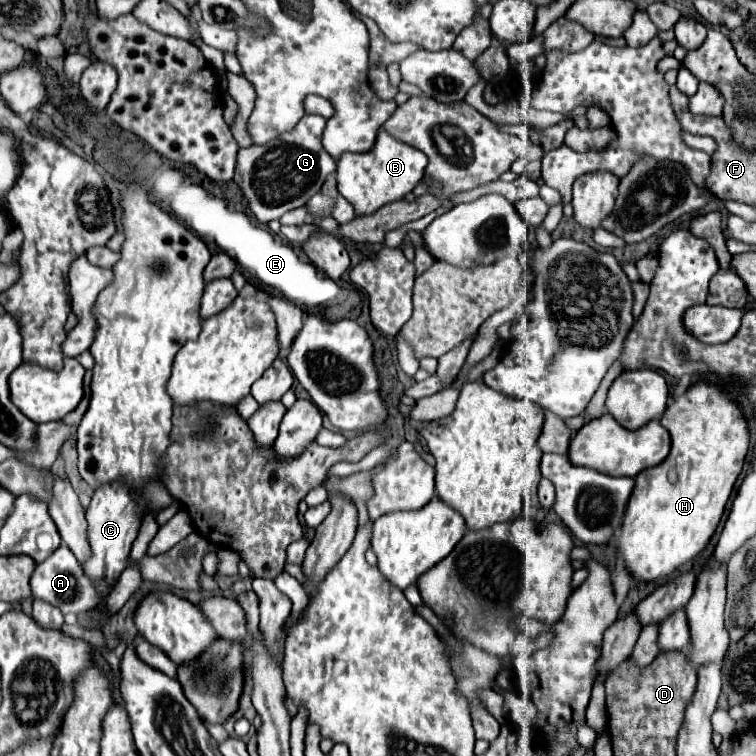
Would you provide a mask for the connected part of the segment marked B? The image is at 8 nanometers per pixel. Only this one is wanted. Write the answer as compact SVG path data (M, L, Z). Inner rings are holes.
M381 128L371 152L363 152L363 154L345 152L337 160L335 178L339 192L353 204L355 216L367 216L377 212L385 204L403 200L409 192L413 192L417 182L421 182L425 174L425 166L427 166L427 156L421 150L395 140Z

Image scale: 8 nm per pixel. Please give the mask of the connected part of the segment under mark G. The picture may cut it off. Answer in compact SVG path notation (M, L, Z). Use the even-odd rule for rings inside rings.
M305 114L295 130L285 132L263 146L253 144L239 150L235 182L241 186L251 204L253 216L261 224L279 220L285 212L305 206L307 200L319 192L319 186L323 186L327 174L335 170L335 158L331 158L321 144L325 124L327 120L323 116Z

